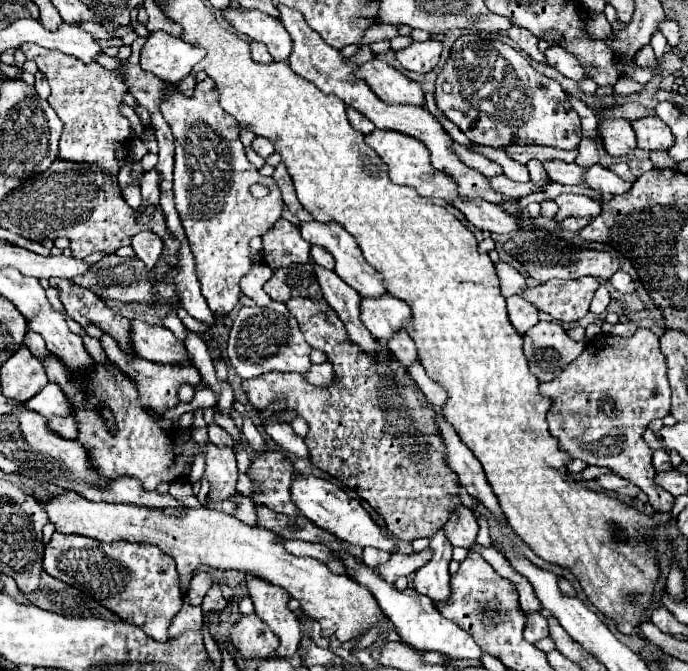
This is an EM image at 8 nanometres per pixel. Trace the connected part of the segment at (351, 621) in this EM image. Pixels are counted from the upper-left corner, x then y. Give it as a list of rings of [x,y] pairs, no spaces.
[[[76,492],[50,494],[50,500],[42,506],[48,514],[48,522],[62,534],[88,536],[100,542],[146,542],[158,546],[162,552],[176,560],[178,574],[186,576],[196,572],[200,566],[212,568],[234,568],[244,574],[260,576],[276,586],[290,592],[300,602],[302,612],[318,620],[322,628],[334,628],[334,636],[340,642],[354,640],[378,626],[382,630],[394,630],[390,620],[378,608],[378,602],[368,588],[348,578],[346,574],[334,574],[328,566],[314,558],[298,558],[286,552],[278,542],[278,536],[266,528],[252,528],[236,520],[234,516],[222,514],[212,508],[186,508],[184,516],[176,514],[176,508],[154,510],[132,504],[110,504],[110,502],[88,502]]]

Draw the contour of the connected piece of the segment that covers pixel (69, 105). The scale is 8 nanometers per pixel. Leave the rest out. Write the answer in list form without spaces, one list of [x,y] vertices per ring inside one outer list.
[[[24,44],[20,50],[28,60],[38,64],[38,70],[44,72],[50,84],[52,94],[48,96],[48,104],[56,110],[64,124],[60,136],[60,158],[98,164],[102,170],[118,174],[120,168],[114,158],[114,150],[130,140],[130,122],[118,110],[124,94],[128,94],[126,84],[96,62],[82,64],[82,60],[74,56],[66,56],[58,50],[46,50],[38,44]]]

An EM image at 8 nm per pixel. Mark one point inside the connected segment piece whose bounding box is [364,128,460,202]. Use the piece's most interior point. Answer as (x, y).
(408, 162)

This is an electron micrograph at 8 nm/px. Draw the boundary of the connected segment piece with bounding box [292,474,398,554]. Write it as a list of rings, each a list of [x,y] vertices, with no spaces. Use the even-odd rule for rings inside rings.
[[[298,474],[292,482],[292,500],[294,504],[302,510],[302,514],[314,522],[318,528],[324,528],[326,532],[334,534],[340,540],[346,540],[350,544],[358,544],[358,546],[374,546],[378,550],[390,552],[394,554],[398,550],[396,540],[390,538],[372,518],[370,514],[362,508],[362,504],[356,498],[350,498],[350,494],[346,494],[342,488],[338,488],[336,484],[332,484],[330,480],[324,478],[316,478],[316,476],[302,476]]]

